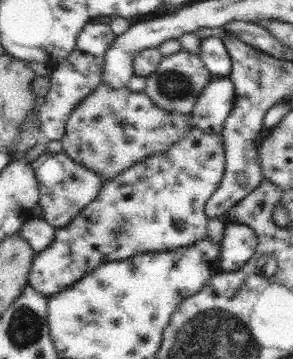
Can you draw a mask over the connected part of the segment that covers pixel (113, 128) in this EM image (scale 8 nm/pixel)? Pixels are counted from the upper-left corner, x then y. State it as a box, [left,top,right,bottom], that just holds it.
[61,80,193,182]

